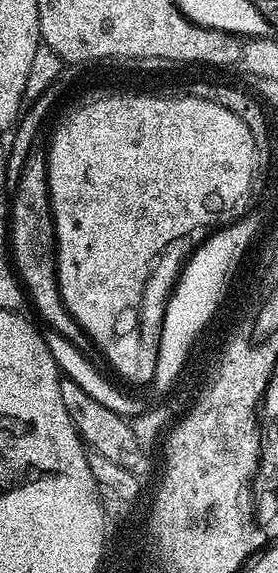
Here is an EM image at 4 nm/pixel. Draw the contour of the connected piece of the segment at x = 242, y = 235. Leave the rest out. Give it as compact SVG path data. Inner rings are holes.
M254 221L239 222L239 228L225 228L222 231L214 231L209 234L192 256L186 262L186 268L182 270L182 276L175 285L174 293L170 296L168 307L165 309L164 327L161 329L161 342L159 343L154 362L154 375L151 384L155 389L162 391L164 395L169 394L174 384L183 376L182 349L187 349L191 338L194 337L194 329L202 325L202 317L214 309L218 301L219 293L222 293L224 279L231 268L234 257L238 257L243 243L251 243L253 235L258 229Z

